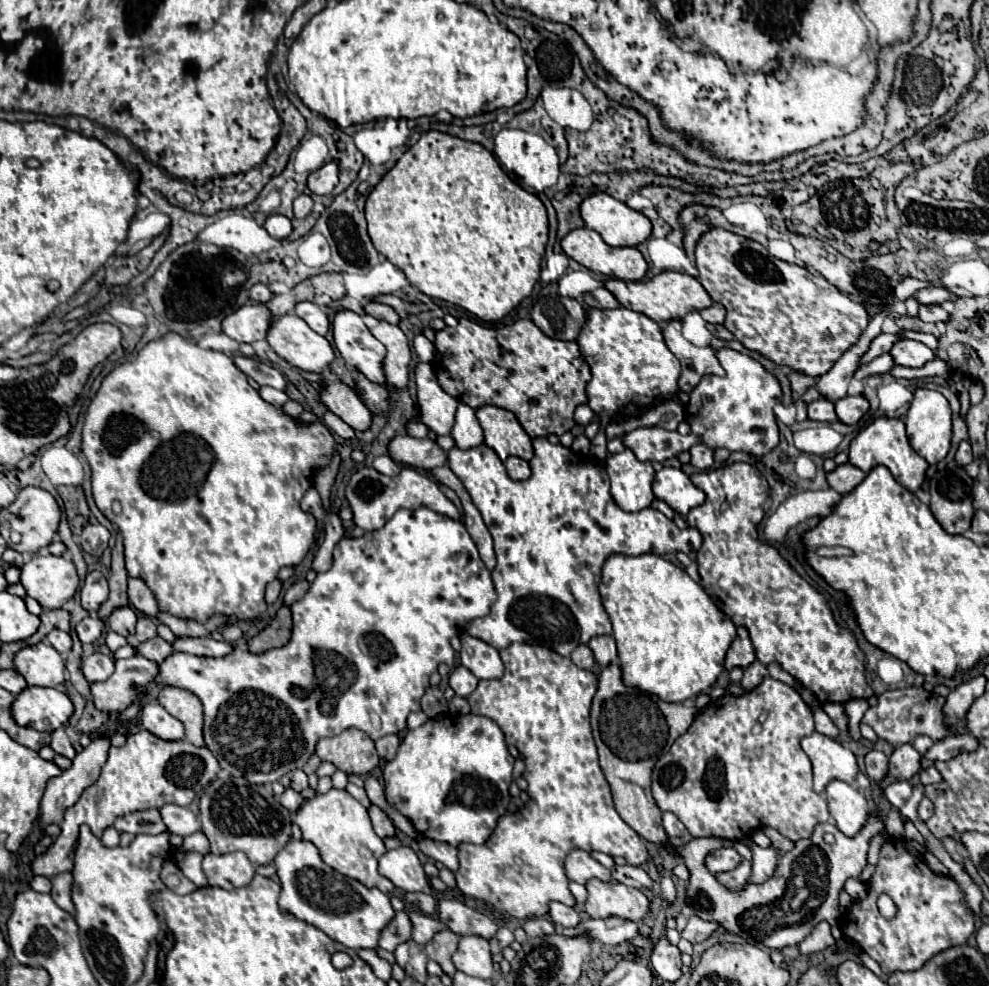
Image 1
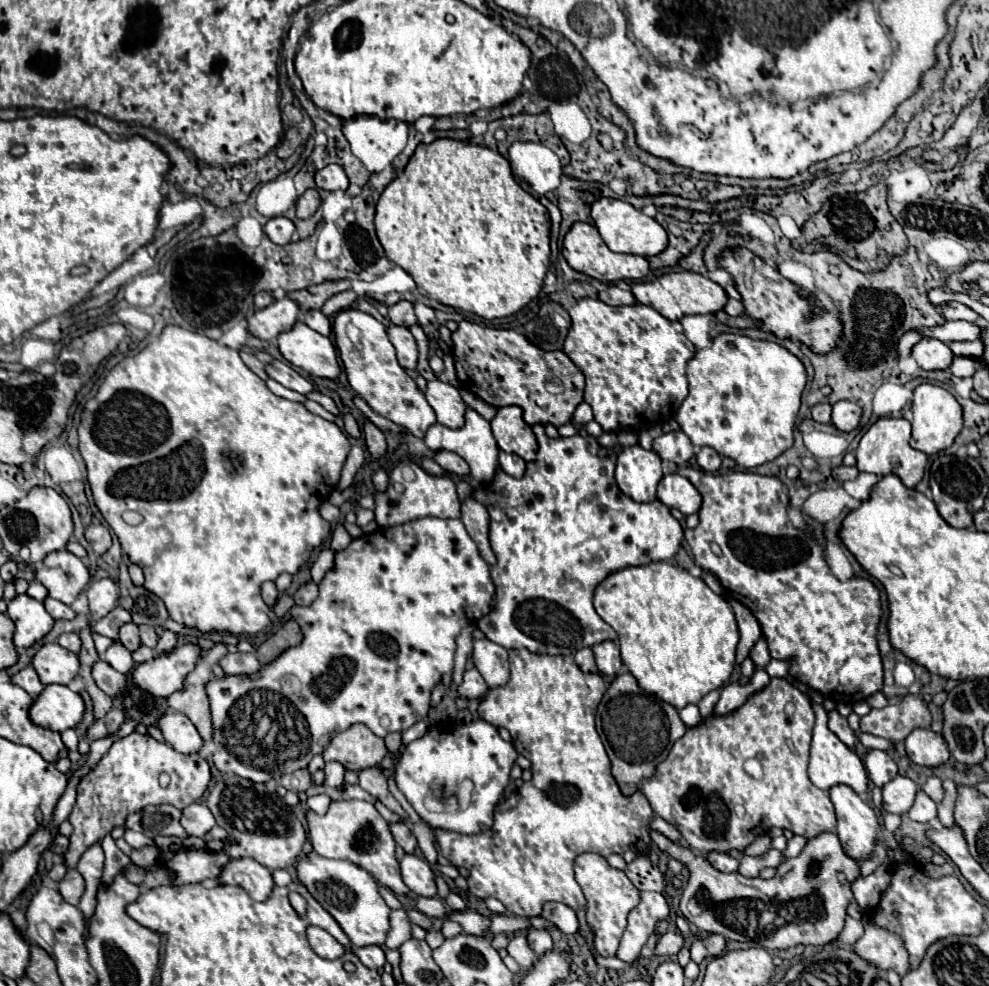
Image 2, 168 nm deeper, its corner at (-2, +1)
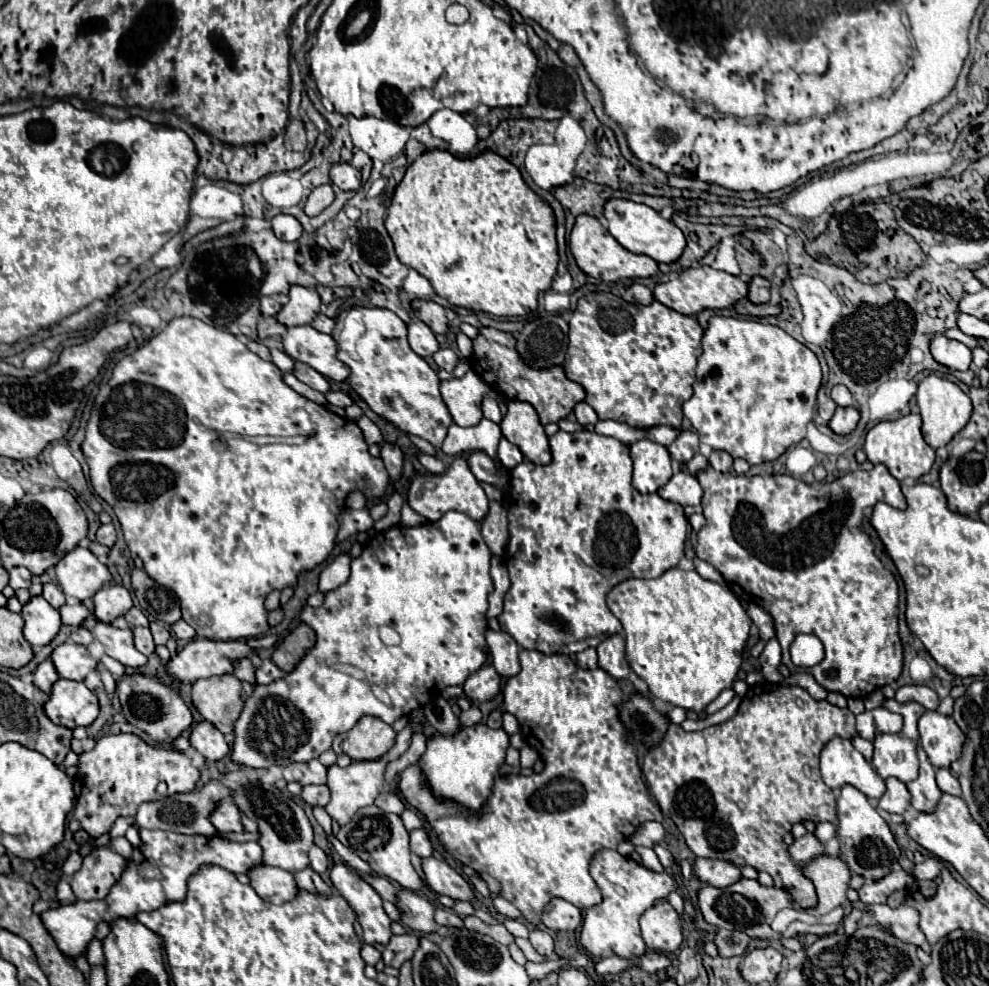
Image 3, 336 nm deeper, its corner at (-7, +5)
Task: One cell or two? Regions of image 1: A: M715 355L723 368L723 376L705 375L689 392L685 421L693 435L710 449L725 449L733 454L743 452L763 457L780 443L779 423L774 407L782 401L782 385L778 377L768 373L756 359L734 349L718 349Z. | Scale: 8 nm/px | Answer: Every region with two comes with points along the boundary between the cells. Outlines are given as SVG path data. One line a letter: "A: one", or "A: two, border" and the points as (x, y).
A: one

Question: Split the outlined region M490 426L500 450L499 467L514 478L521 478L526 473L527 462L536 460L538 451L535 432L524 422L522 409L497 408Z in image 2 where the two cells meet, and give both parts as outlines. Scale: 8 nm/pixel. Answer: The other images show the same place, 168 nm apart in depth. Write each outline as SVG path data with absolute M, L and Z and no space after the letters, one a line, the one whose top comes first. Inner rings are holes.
M520 407L497 408L490 426L500 451L516 454L525 462L536 460L538 444L535 432L524 422Z
M500 451L498 462L499 467L501 467L504 472L510 474L510 476L514 476L514 478L521 478L524 473L526 473L527 462L516 454Z

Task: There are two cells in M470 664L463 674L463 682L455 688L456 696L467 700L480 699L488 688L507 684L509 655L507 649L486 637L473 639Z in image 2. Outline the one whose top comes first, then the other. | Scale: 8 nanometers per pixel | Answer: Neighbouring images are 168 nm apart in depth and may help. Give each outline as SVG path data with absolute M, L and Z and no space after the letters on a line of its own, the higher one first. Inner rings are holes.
M483 636L474 638L470 664L476 667L490 688L507 684L510 676L509 655L503 646Z
M468 665L463 674L462 684L455 688L455 694L467 700L475 700L482 698L488 688L488 684L478 673L476 667Z

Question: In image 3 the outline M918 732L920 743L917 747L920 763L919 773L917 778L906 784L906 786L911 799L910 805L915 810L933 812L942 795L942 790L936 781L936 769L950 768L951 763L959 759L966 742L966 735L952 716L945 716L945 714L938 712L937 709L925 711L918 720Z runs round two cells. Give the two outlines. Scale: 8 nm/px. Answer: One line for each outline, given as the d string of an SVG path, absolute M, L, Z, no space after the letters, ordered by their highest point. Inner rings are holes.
M937 709L925 711L918 720L918 732L920 746L927 753L929 761L935 769L950 768L951 763L961 756L966 742L966 735L952 716L945 716L945 714L938 712Z
M918 745L917 753L920 763L918 776L906 784L911 799L910 805L919 812L933 812L941 799L942 790L936 781L936 769L922 746Z

